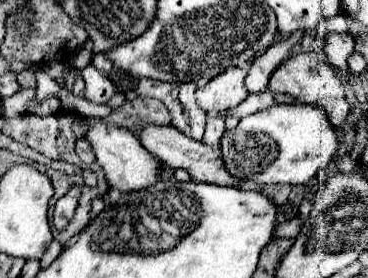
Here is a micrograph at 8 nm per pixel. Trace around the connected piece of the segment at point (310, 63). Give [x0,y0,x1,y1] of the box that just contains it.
[268,52,350,128]

